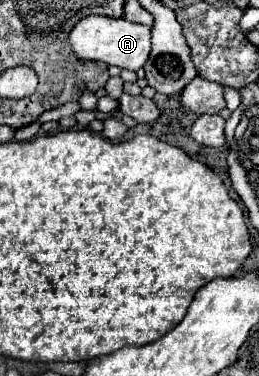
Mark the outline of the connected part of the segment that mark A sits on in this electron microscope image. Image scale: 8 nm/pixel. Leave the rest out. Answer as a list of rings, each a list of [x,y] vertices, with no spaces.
[[[88,16],[82,18],[70,32],[70,48],[82,60],[96,60],[104,64],[114,64],[118,68],[140,70],[150,54],[150,26],[126,22],[126,18],[106,18],[106,16]]]

